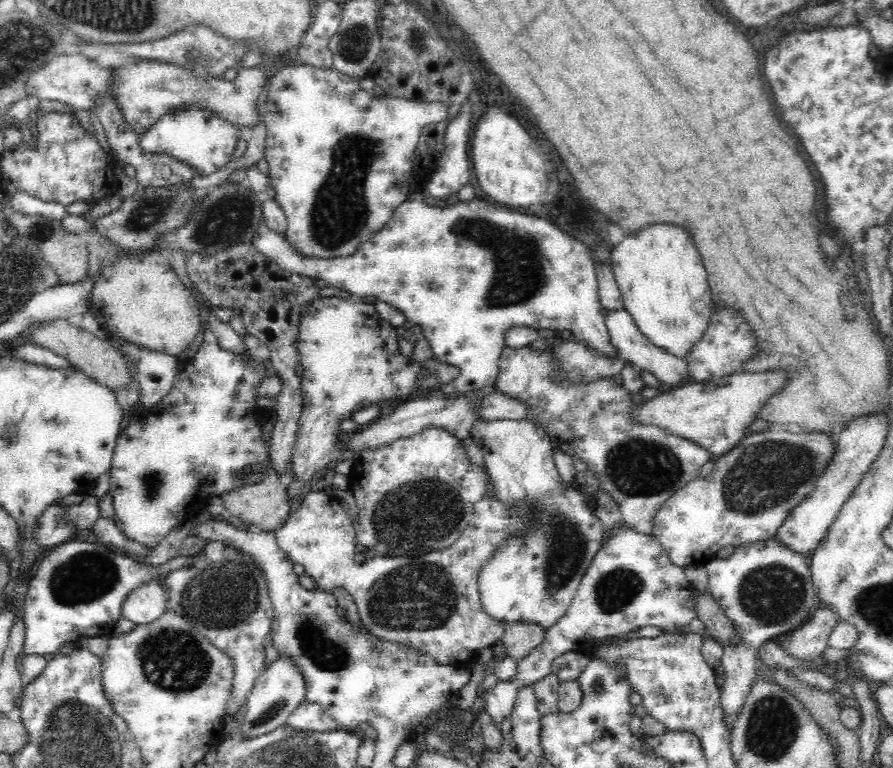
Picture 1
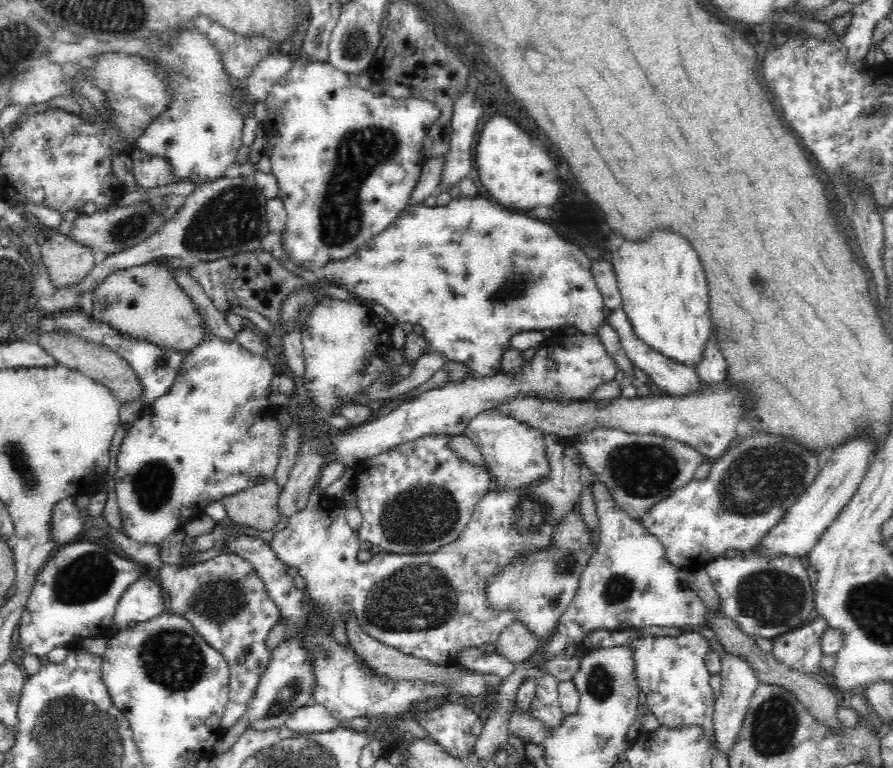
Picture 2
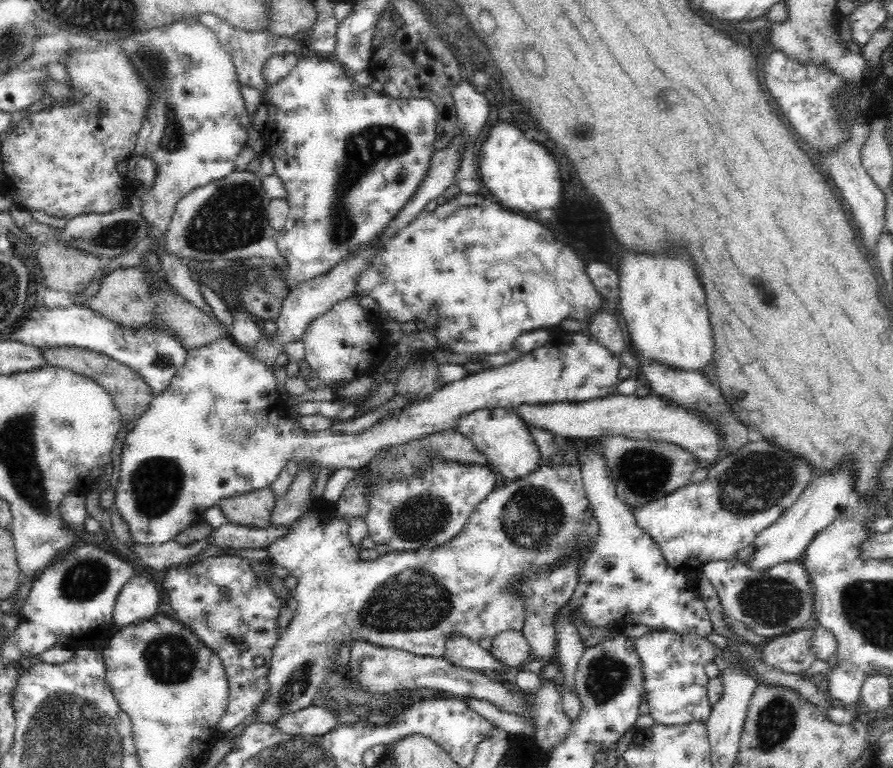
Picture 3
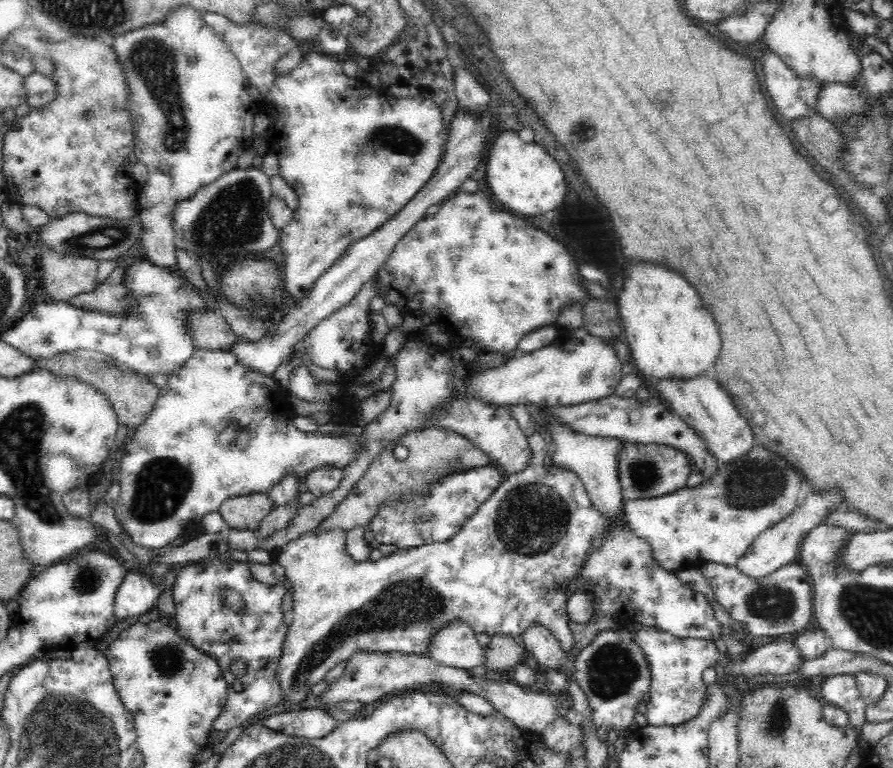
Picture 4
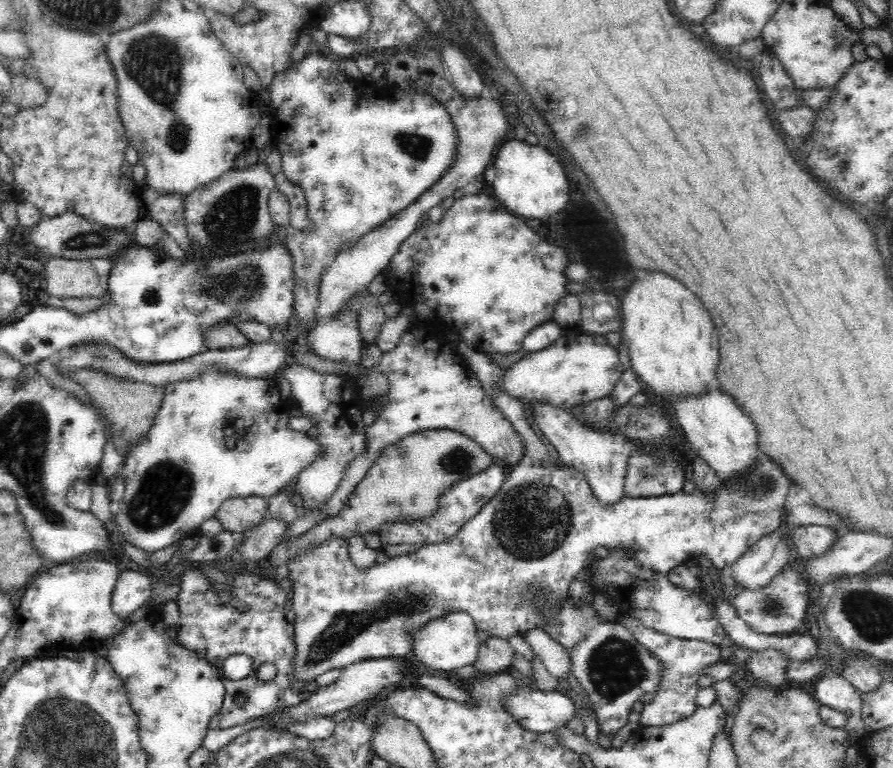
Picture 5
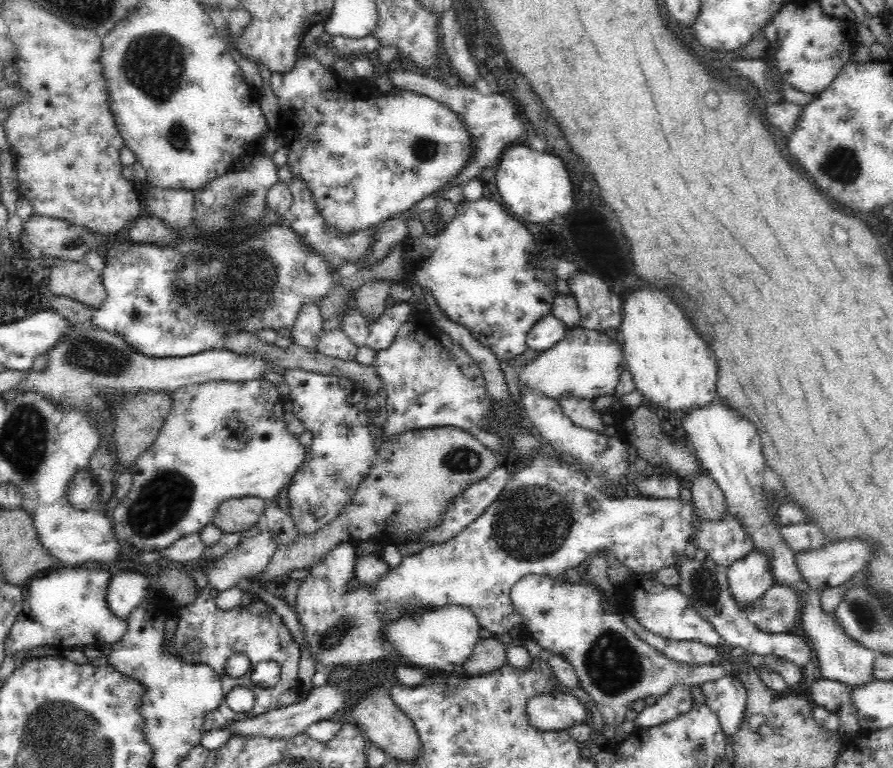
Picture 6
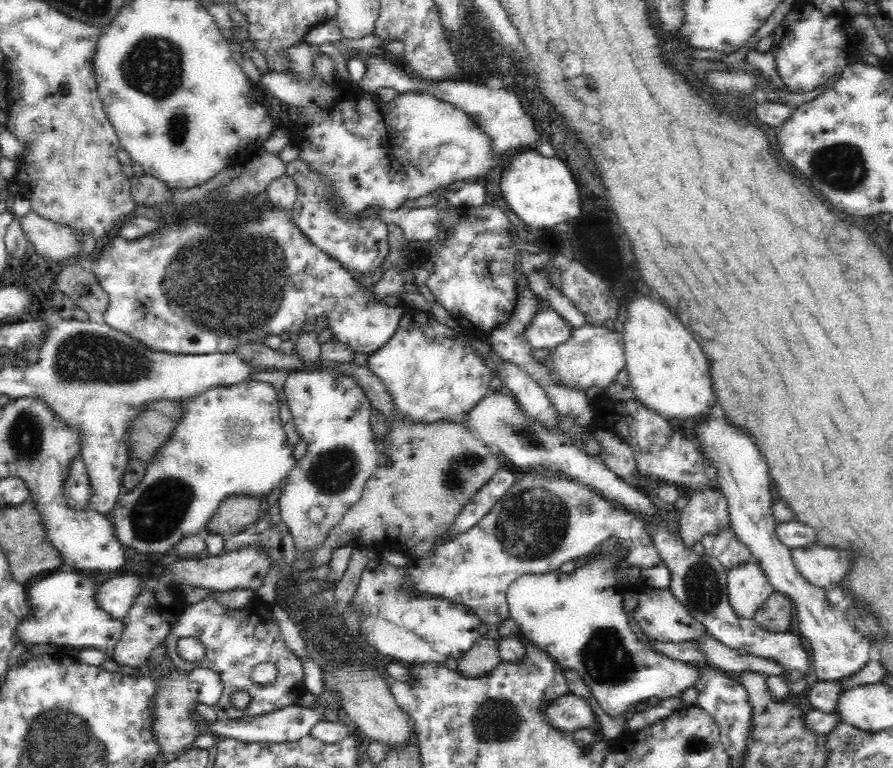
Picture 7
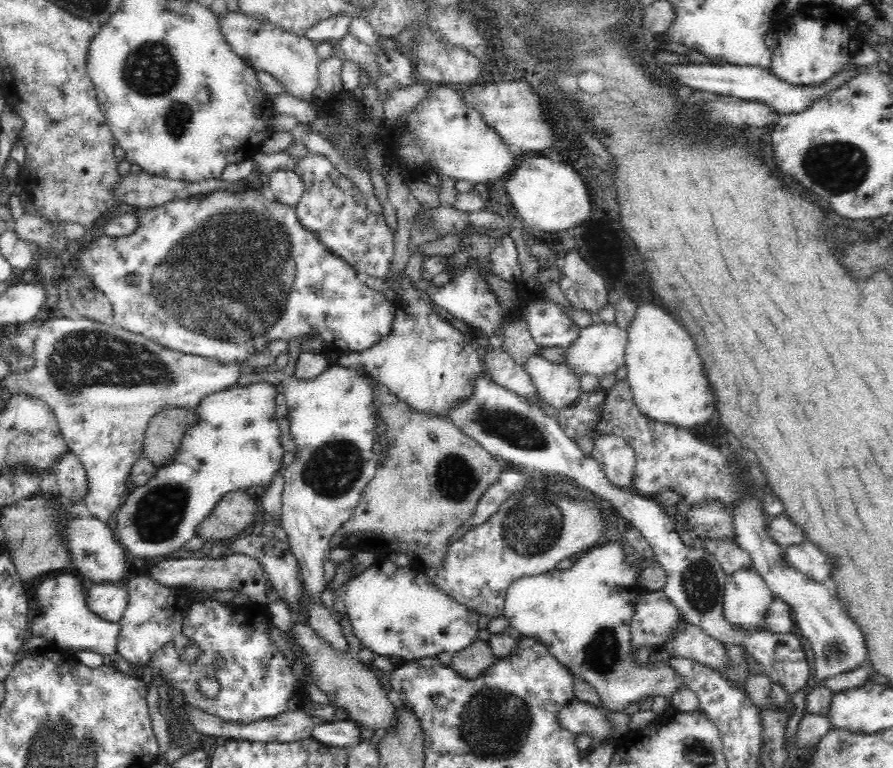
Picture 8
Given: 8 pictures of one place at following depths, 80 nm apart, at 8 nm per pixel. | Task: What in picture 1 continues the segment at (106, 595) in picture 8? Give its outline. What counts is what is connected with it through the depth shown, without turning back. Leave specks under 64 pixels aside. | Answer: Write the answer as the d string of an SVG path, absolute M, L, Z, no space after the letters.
M150 580L125 596L120 618L126 618L137 625L148 624L160 618L167 610L166 588L156 580Z

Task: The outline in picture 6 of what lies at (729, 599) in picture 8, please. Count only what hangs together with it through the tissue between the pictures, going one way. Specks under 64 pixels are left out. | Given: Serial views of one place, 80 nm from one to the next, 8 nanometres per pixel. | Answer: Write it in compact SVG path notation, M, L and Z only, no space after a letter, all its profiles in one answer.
M753 549L728 567L727 581L732 599L742 610L774 585L768 559L758 549Z

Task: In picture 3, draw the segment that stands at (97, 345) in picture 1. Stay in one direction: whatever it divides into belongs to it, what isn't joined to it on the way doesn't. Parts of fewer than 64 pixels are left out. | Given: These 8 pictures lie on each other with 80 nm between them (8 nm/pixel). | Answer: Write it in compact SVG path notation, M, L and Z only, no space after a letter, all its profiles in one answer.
M50 348L44 349L41 354L46 364L89 377L96 384L105 388L112 397L118 412L121 413L122 422L129 427L134 425L134 422L147 411L151 400L154 398L151 394L151 388L147 386L146 381L137 372L124 364L119 364L105 354L94 353L89 349L82 348Z

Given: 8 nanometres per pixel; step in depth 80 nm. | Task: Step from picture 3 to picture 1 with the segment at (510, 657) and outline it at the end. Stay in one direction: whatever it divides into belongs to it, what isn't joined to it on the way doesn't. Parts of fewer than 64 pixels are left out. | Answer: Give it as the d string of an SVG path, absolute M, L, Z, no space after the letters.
M509 623L501 638L506 655L518 661L530 654L545 637L544 629L532 623Z

